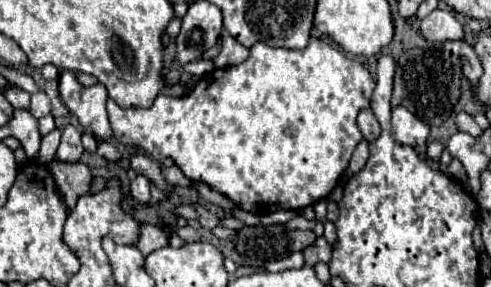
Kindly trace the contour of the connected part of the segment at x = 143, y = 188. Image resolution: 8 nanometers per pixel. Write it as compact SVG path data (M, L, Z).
M137 177L137 179L133 179L131 181L131 197L135 199L135 201L149 201L149 197L151 197L151 193L149 193L149 179L147 177Z

